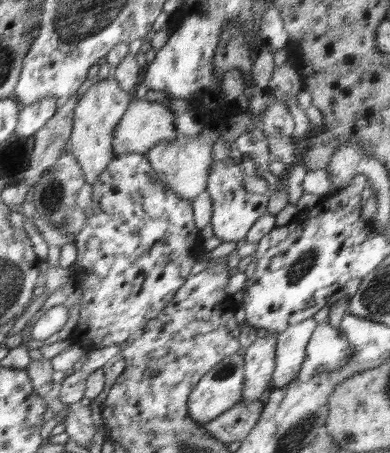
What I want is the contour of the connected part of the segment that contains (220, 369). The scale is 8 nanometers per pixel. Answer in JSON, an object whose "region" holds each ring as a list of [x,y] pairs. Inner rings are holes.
{"region":[[[239,354],[225,357],[221,362],[215,364],[206,377],[202,379],[195,388],[194,392],[190,395],[190,418],[204,425],[215,421],[215,418],[226,413],[228,409],[239,403],[239,399],[243,397],[246,392],[246,360]]]}

